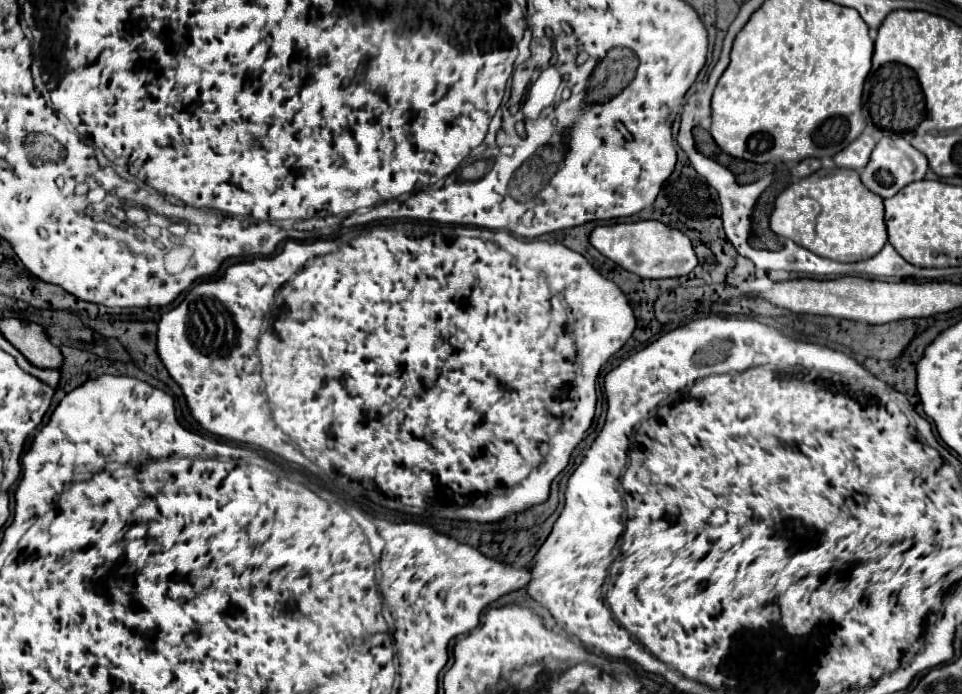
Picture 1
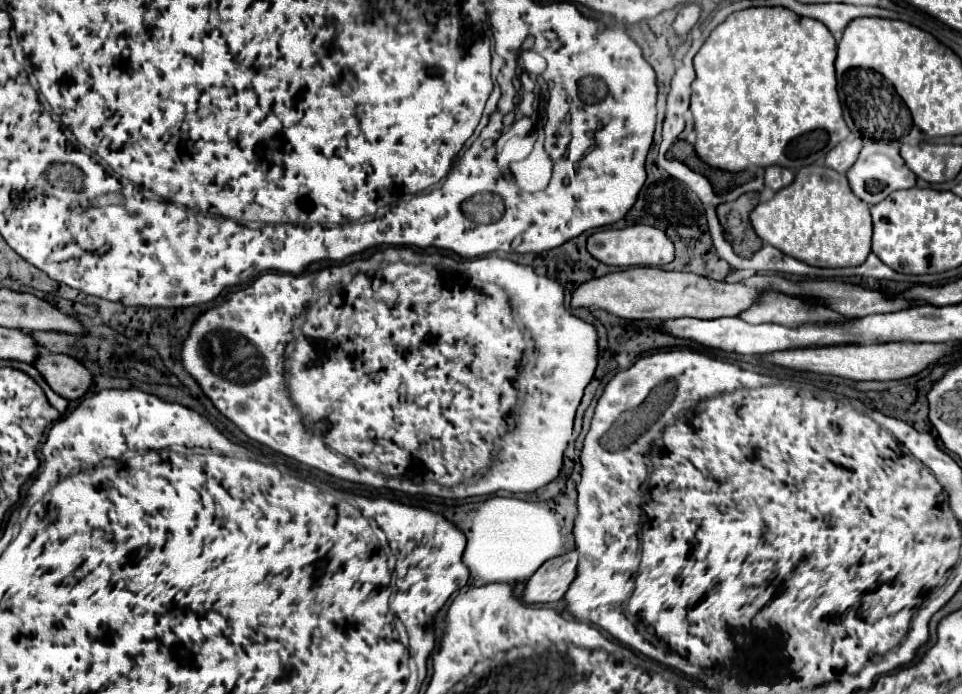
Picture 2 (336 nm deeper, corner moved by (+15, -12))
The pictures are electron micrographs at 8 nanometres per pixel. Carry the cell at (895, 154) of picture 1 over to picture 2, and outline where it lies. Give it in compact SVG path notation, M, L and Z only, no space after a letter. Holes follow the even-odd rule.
M868 142L862 148L862 152L860 152L858 160L854 162L854 166L846 172L846 178L850 182L852 192L870 206L882 202L886 196L890 196L896 190L914 188L914 184L916 184L916 174L906 166L906 162L902 160L898 148L894 148L886 142Z

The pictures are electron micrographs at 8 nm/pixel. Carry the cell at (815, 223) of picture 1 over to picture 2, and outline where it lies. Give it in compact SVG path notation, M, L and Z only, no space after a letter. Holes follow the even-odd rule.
M812 164L800 168L790 186L750 212L750 222L764 242L810 266L818 266L816 262L832 262L830 268L858 266L870 254L870 206L852 194L844 174L826 166Z

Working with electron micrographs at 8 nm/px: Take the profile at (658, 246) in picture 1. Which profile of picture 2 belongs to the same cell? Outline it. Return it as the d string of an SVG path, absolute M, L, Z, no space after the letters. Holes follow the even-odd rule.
M628 226L622 230L602 230L588 238L588 252L608 266L666 266L674 260L674 244L654 226Z

